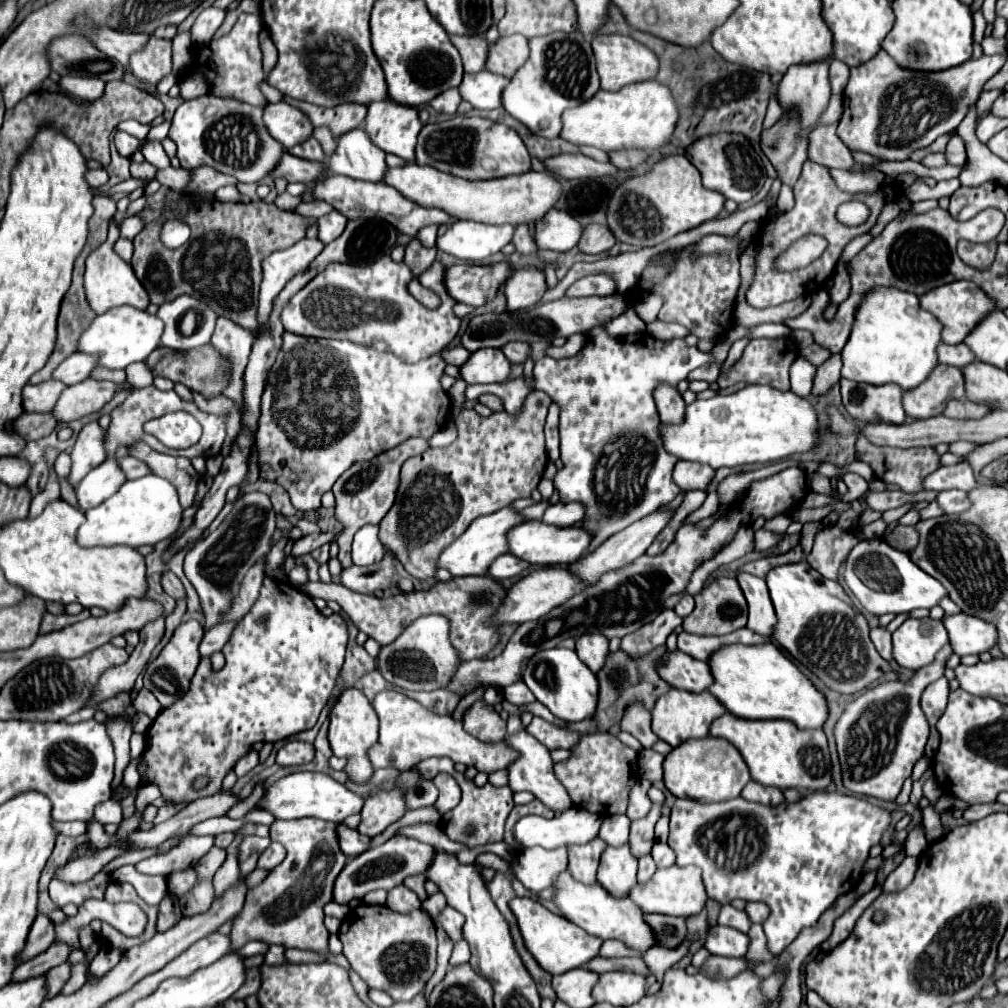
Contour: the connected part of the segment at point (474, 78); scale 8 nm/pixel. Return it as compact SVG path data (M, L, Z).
M483 69L483 73L465 73L459 93L475 109L497 109L501 107L501 91L507 83L507 77Z

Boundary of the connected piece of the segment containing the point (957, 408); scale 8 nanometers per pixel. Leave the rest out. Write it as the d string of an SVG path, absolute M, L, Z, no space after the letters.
M965 399L965 401L951 401L951 403L947 401L947 405L945 405L941 415L953 417L953 419L979 419L979 417L983 417L989 411L991 409L987 409L987 405L973 403L969 399Z

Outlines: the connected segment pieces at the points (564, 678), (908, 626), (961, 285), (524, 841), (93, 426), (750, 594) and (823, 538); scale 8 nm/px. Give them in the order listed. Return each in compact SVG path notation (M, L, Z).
M555 647L533 655L523 673L523 681L533 691L537 701L543 703L555 717L563 721L583 721L595 715L599 681L593 675L593 671L587 669L587 665L583 665L583 661L571 649Z
M911 617L893 633L893 659L901 667L917 671L933 663L937 651L947 641L947 629L941 621Z
M953 281L953 283L947 283L943 287L931 289L931 291L927 291L927 295L919 297L919 303L925 311L933 313L941 321L941 325L943 325L941 339L943 339L943 343L949 343L949 345L961 343L971 333L971 329L987 313L991 313L995 309L993 299L989 299L973 281Z
M571 807L567 809L565 813L559 813L555 815L553 819L543 819L543 817L537 817L537 815L527 815L523 817L517 825L515 825L515 839L527 849L527 847L545 847L545 849L555 849L555 847L561 847L561 845L583 845L587 841L593 841L599 833L599 827L603 823L603 817L595 815L595 813L589 813L581 807Z
M89 423L83 427L71 451L73 463L71 463L71 473L67 475L71 487L75 487L91 469L95 469L107 459L103 439L105 439L105 431L99 427L99 423Z
M741 573L737 577L737 581L739 581L739 585L741 585L741 589L747 597L747 603L749 603L747 627L755 633L761 633L761 637L773 639L777 617L775 617L775 611L773 611L773 603L771 603L765 579Z
M827 525L815 535L813 553L809 555L809 563L827 579L837 579L839 567L847 559L847 553L859 543L855 531L845 531L837 525Z

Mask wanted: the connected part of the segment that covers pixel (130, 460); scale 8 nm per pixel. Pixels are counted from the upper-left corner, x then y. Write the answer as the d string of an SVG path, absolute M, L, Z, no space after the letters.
M125 457L125 459L117 459L117 461L119 461L121 469L125 471L127 479L139 479L139 477L151 473L151 471L143 465L143 461L139 461L139 459L135 459L135 457Z

